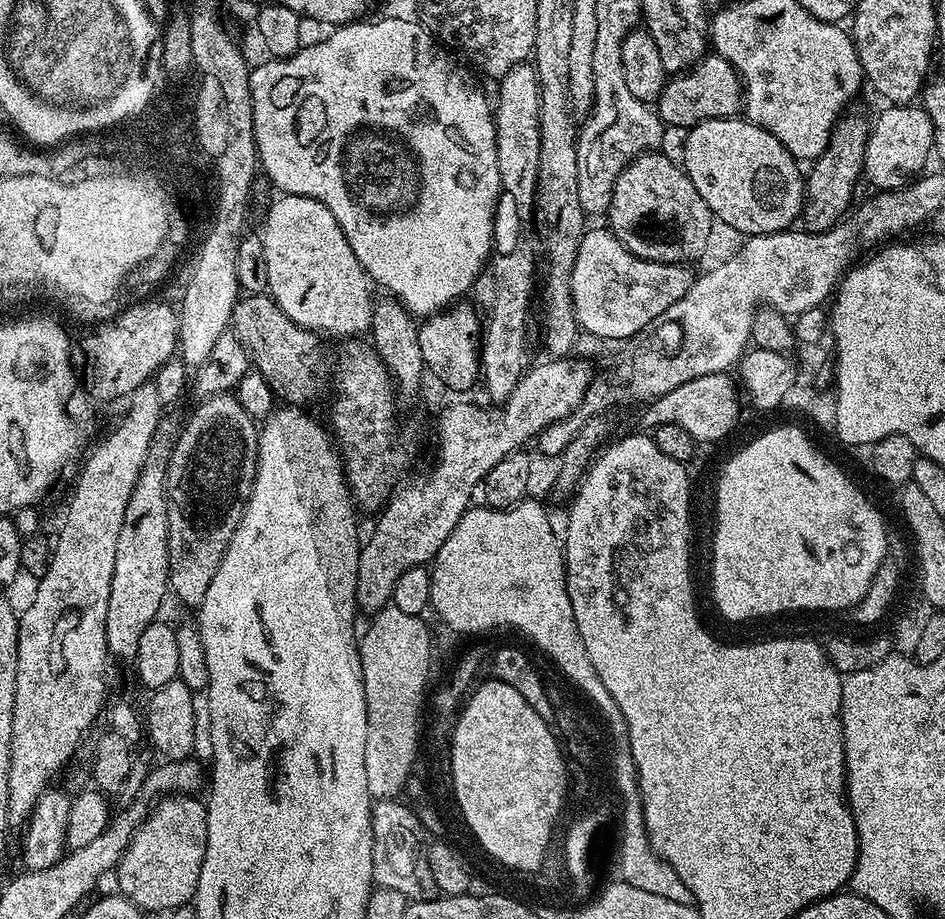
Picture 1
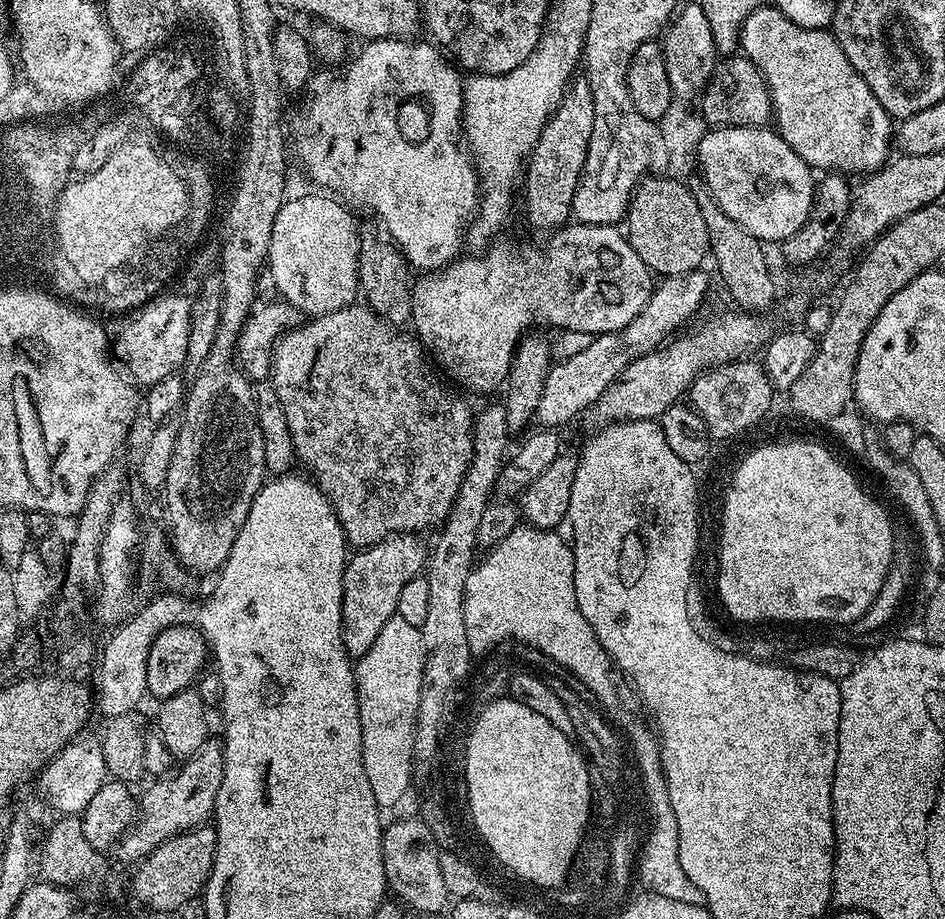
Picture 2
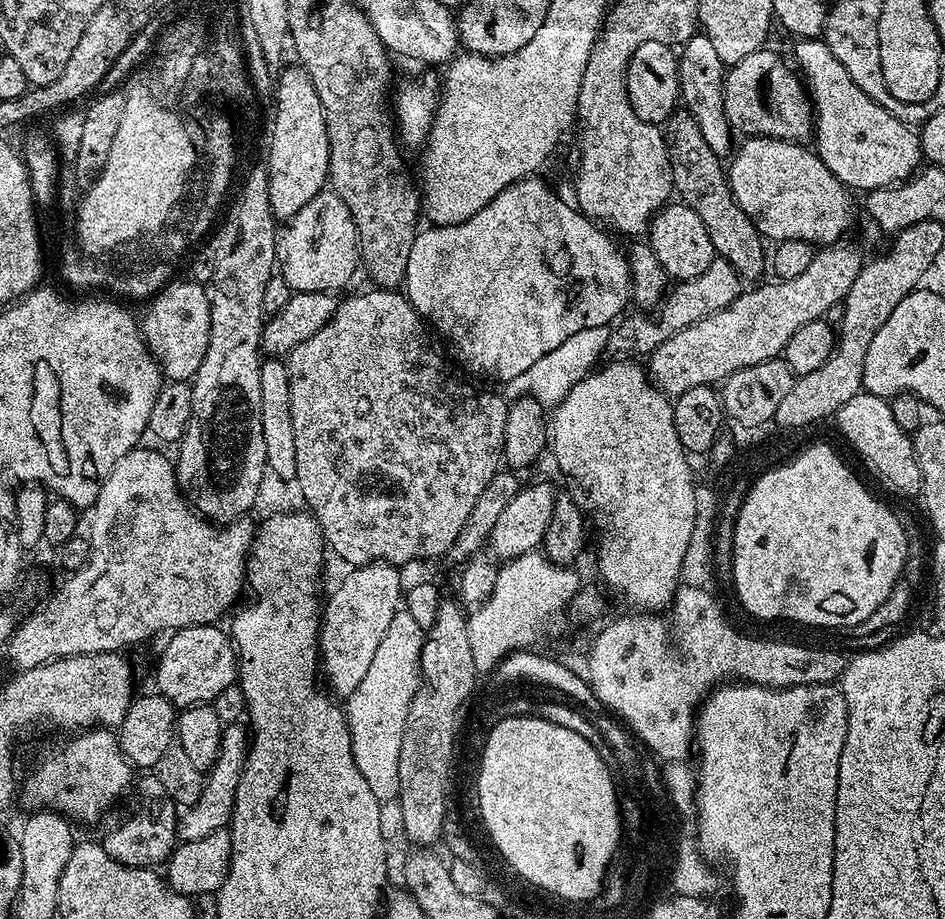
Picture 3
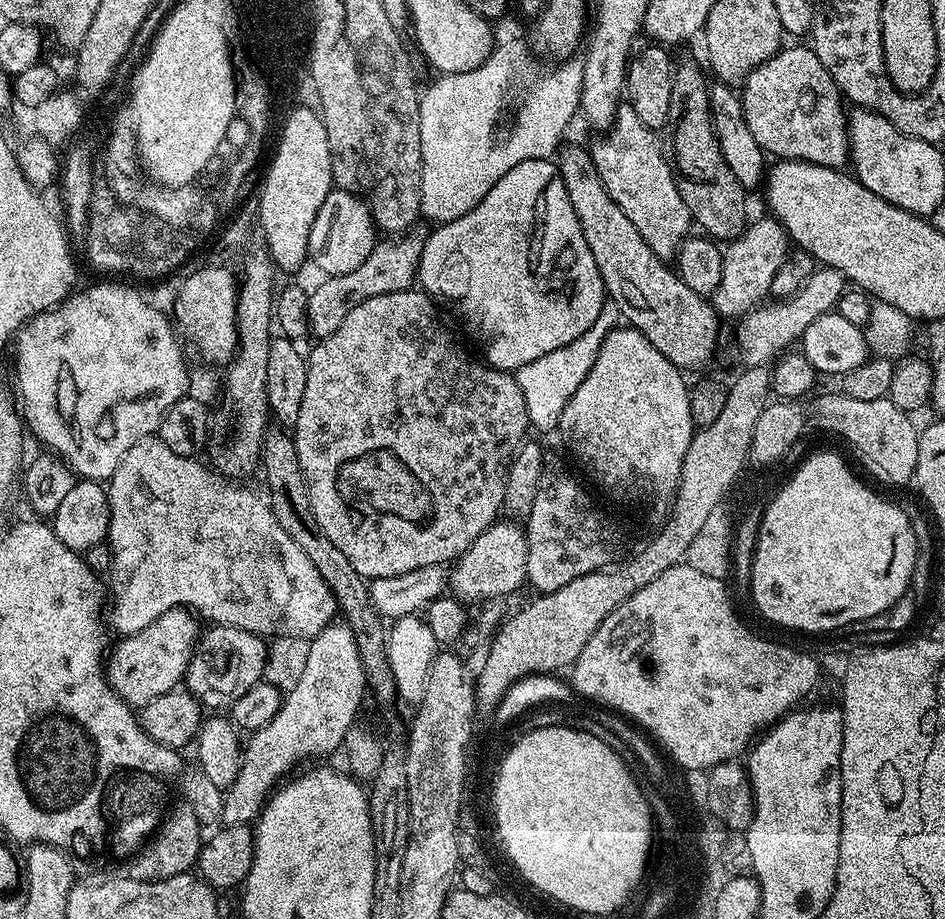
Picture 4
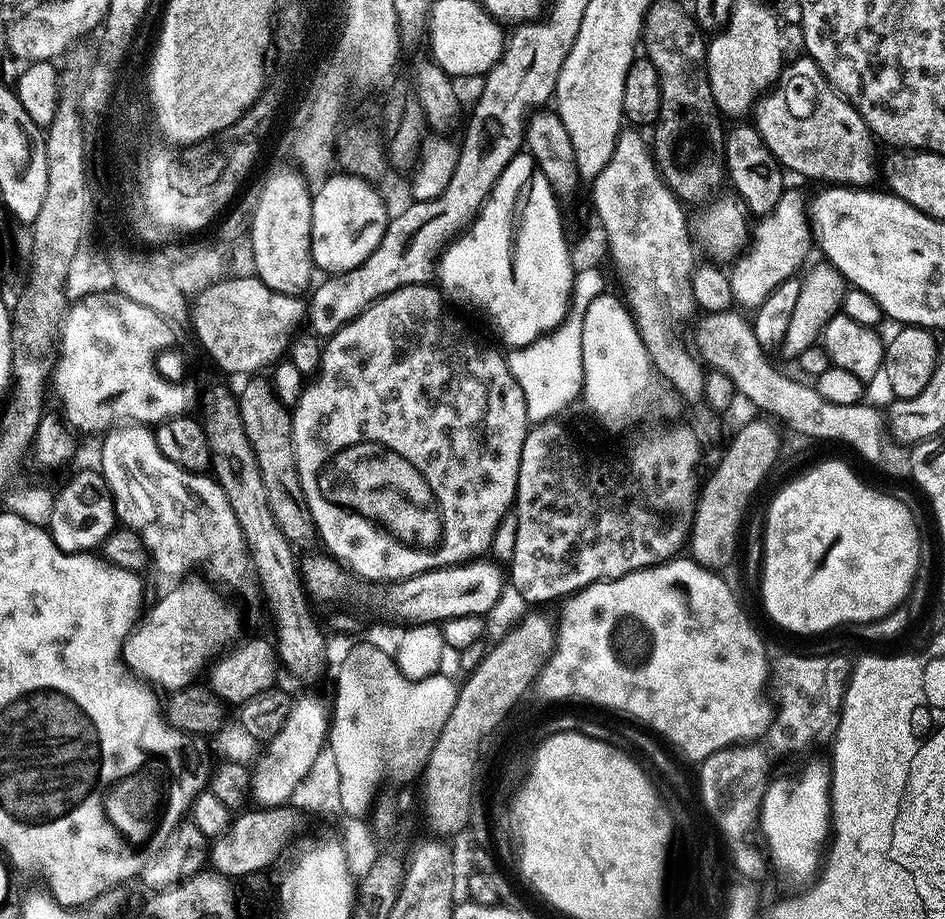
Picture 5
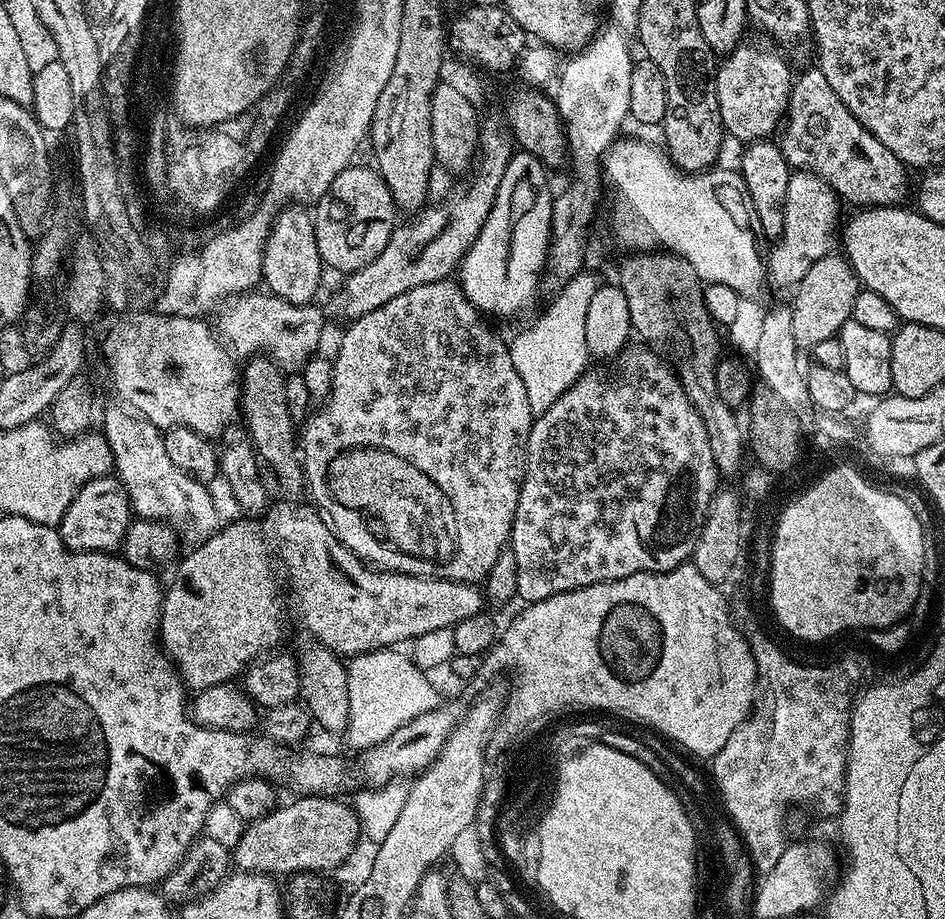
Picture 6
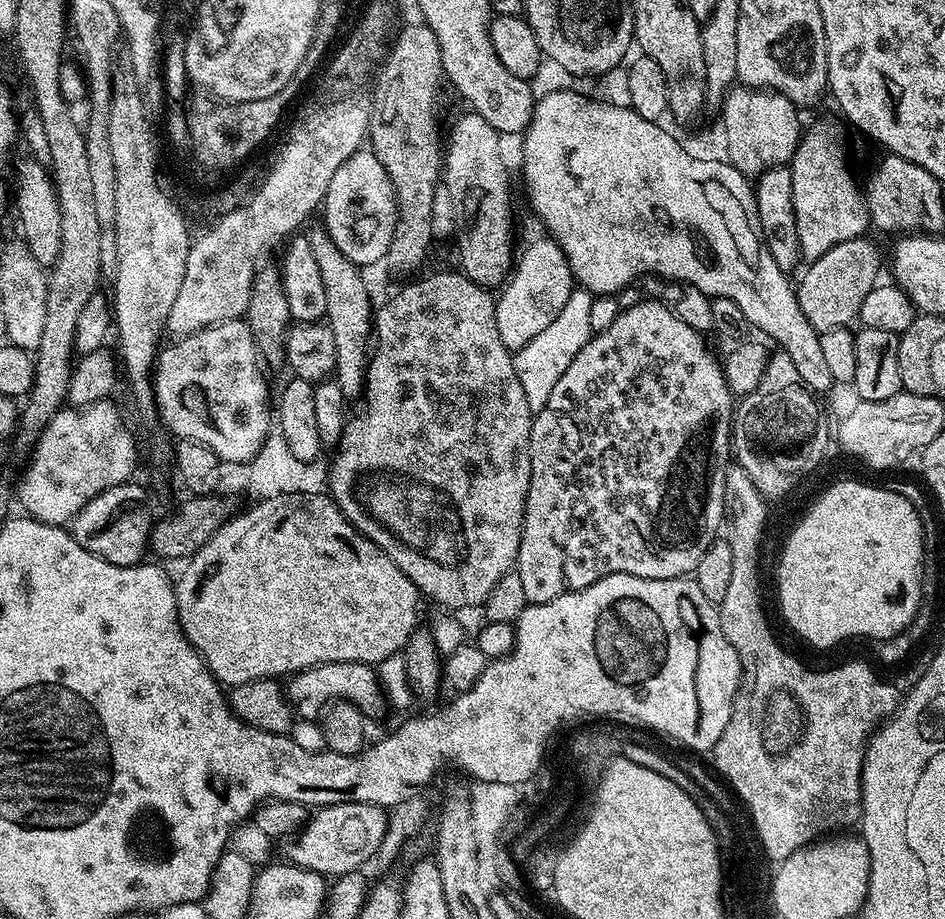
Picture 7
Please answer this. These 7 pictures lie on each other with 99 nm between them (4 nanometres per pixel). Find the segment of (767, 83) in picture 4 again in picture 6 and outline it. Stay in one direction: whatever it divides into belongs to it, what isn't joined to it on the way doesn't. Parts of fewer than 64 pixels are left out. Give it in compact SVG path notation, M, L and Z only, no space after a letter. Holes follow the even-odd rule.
M812 66L801 76L799 73L795 77L792 94L788 97L786 119L779 136L778 143L789 168L816 172L818 178L822 178L835 190L841 201L848 203L849 200L850 203L856 204L852 206L857 209L890 208L903 205L907 196L909 199L909 169L894 154L890 154L890 150L886 150L886 146L882 146L882 142L878 142L878 138L874 138L874 134L870 134L870 130L862 126L862 122L858 122L854 114L850 114L850 110L846 110L842 98L834 94L830 82L826 82L826 74L822 74L819 66Z

